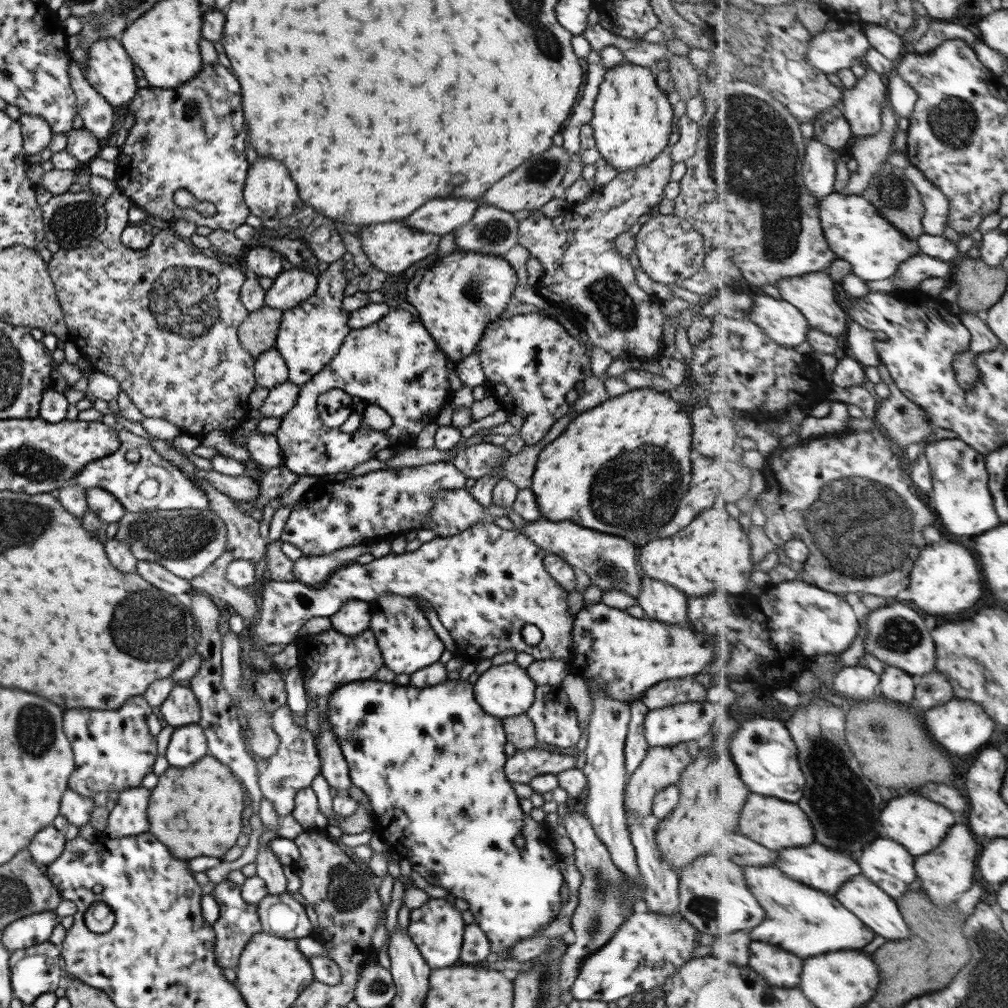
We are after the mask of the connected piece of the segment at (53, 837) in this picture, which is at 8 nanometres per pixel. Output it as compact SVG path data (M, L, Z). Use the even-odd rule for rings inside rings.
M53 824L36 834L28 846L35 864L48 867L62 854L65 849L65 834L60 832Z

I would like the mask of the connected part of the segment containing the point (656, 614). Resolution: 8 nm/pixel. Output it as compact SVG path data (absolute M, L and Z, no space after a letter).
M650 577L641 578L636 604L642 607L645 618L670 624L688 624L687 597L674 586Z

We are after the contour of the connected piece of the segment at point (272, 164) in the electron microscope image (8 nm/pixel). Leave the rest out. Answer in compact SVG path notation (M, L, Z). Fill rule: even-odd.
M258 157L258 160L248 167L243 188L243 197L249 211L262 220L266 228L277 229L283 226L304 230L314 218L316 210L310 210L298 194L298 188L294 180L290 178L284 164L280 164L274 158Z

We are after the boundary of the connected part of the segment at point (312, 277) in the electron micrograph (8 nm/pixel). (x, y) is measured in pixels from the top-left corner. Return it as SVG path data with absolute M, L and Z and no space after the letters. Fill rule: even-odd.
M304 268L283 271L265 295L265 305L285 310L306 302L318 290L317 273Z

